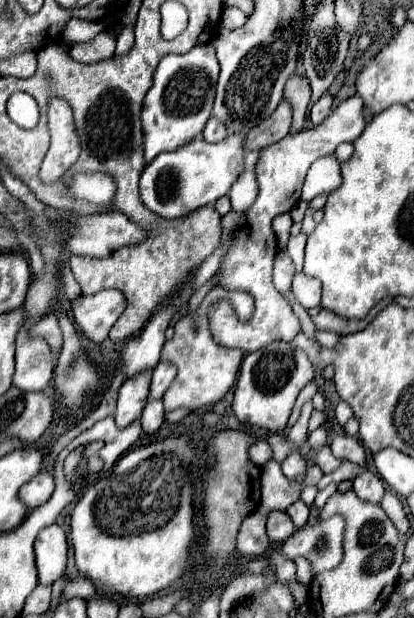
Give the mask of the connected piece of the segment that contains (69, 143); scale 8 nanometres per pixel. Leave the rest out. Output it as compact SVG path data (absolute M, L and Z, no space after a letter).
M56 98L48 108L48 126L52 134L50 150L40 168L42 182L58 182L78 160L80 138L74 130L74 118L70 106Z

